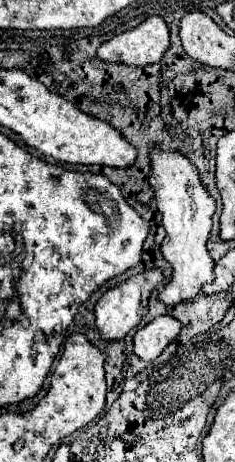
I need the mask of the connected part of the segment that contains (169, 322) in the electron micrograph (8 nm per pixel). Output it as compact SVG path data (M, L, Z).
M165 315L157 317L145 327L141 327L133 337L133 351L143 361L153 361L161 355L161 351L177 339L181 331L181 323L177 319Z

